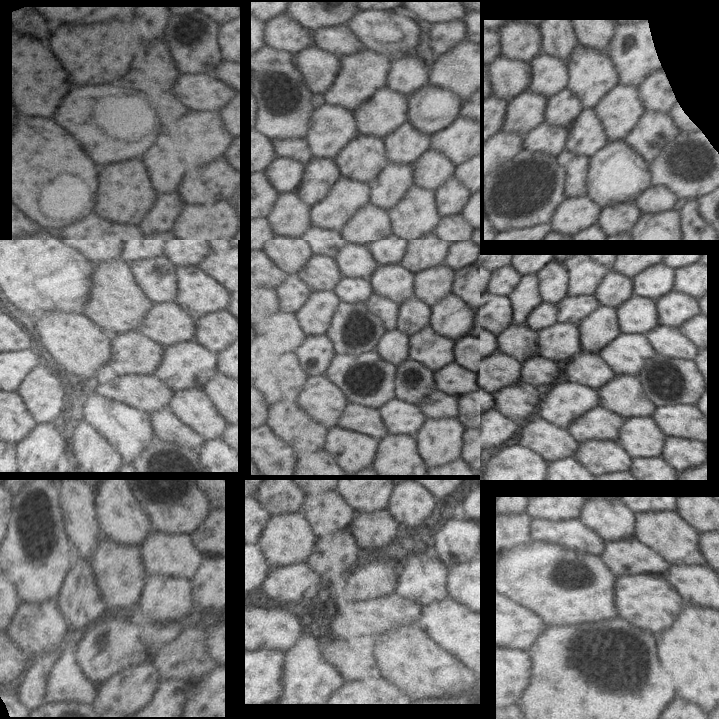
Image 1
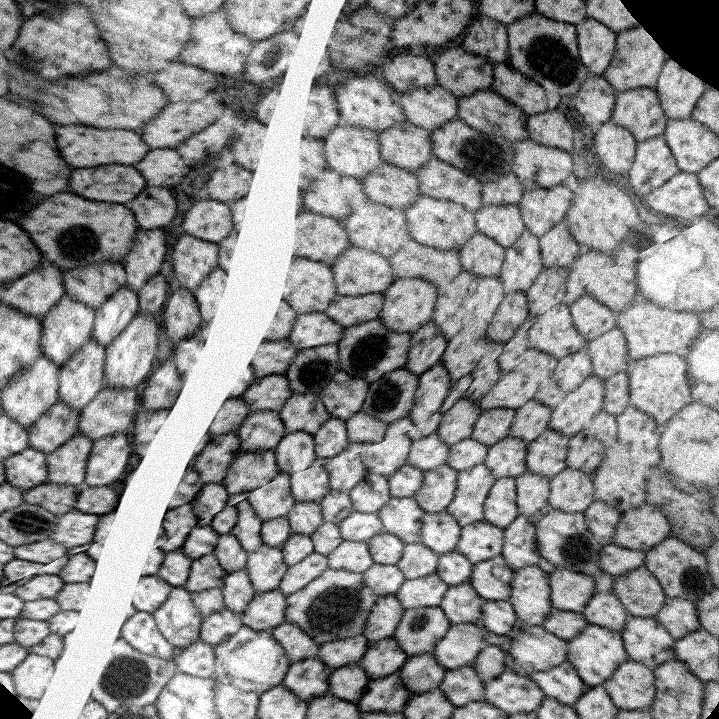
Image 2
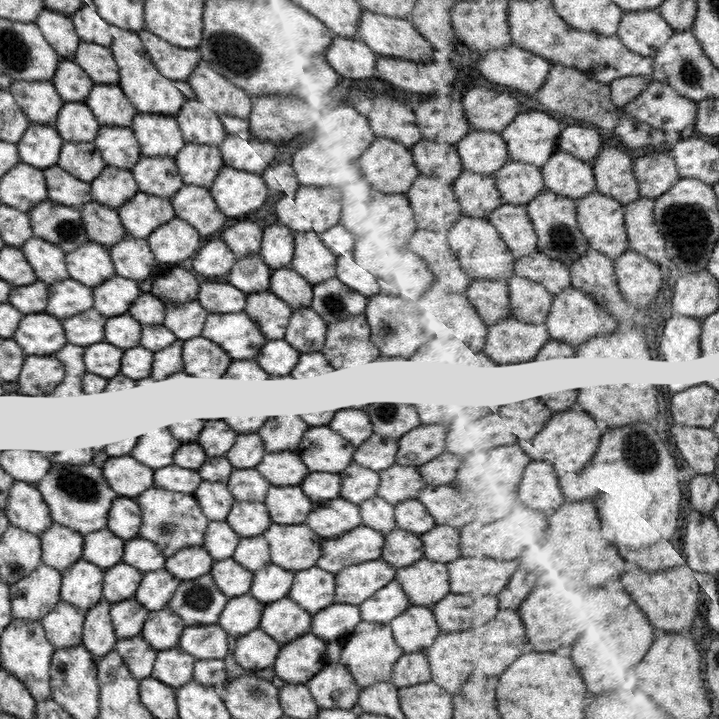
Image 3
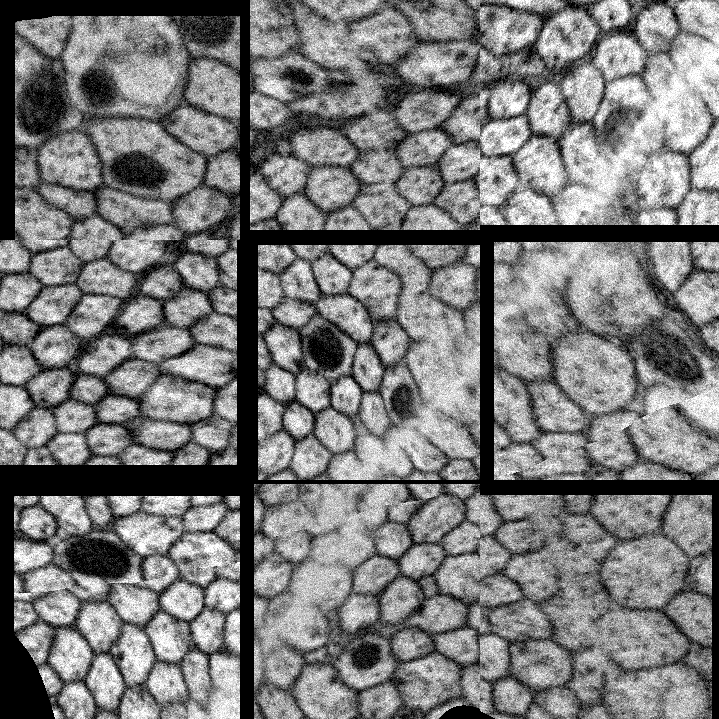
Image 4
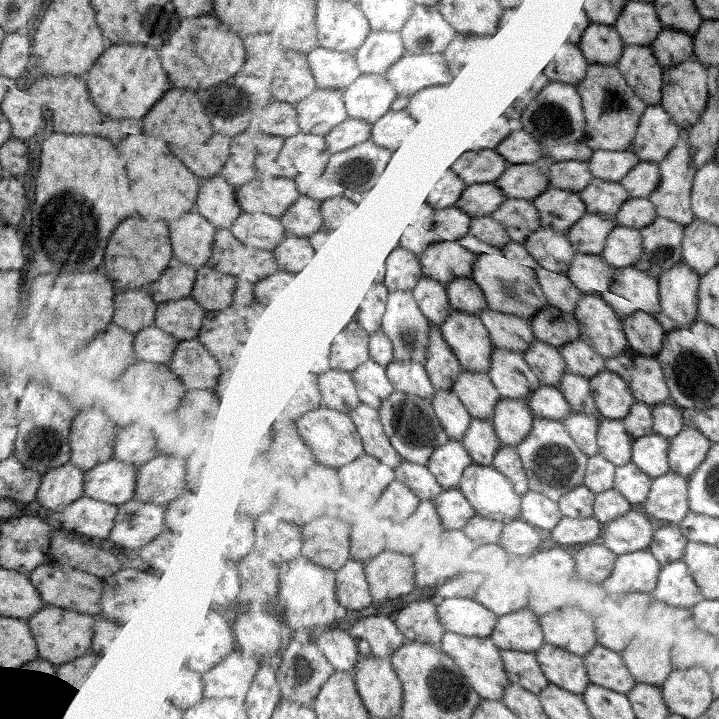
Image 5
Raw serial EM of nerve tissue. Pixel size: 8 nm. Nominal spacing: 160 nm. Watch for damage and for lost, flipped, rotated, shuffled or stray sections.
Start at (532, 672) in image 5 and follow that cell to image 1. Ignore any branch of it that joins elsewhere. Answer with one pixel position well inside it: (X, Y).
(611, 519)

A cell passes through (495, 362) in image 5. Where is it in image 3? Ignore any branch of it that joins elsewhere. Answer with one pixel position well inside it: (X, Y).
(247, 451)

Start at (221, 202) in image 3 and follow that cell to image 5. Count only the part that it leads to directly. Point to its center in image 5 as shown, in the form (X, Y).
(505, 591)

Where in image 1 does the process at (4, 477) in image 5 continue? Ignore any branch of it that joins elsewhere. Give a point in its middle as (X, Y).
(76, 595)

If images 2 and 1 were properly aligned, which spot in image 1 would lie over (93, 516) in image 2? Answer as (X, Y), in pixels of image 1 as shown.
(606, 366)

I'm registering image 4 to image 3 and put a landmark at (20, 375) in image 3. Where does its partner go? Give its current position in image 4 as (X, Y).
(22, 526)

